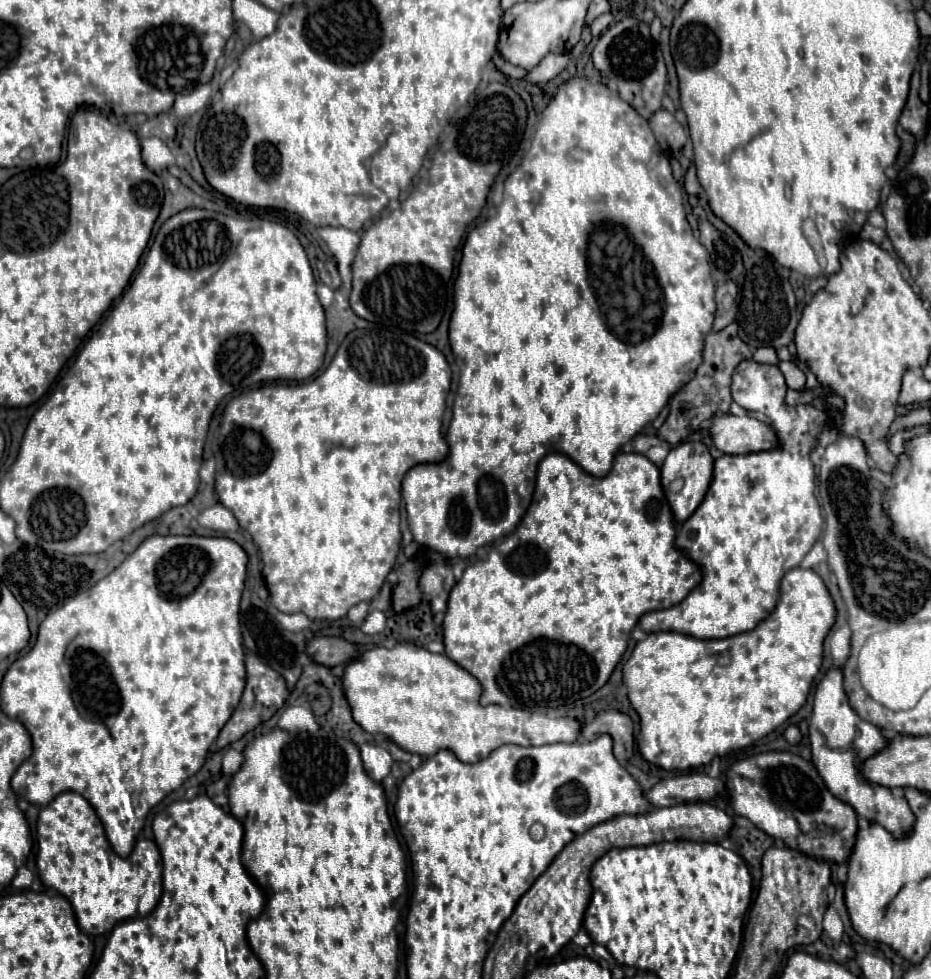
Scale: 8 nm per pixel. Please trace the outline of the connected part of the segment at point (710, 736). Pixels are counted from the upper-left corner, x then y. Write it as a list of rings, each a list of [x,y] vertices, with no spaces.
[[[793,568],[789,570],[779,584],[779,600],[775,610],[761,620],[753,630],[737,634],[737,636],[729,636],[723,640],[697,640],[679,632],[653,632],[649,634],[645,640],[637,642],[637,646],[633,648],[631,658],[625,662],[623,666],[623,684],[627,686],[627,698],[633,706],[633,710],[639,714],[639,736],[637,736],[637,746],[639,746],[639,754],[643,760],[663,768],[663,770],[687,770],[687,768],[697,768],[703,766],[707,762],[711,762],[715,756],[725,756],[733,750],[745,748],[751,742],[767,736],[771,730],[775,730],[777,726],[781,726],[785,720],[789,720],[807,700],[809,688],[813,678],[817,676],[819,668],[821,668],[821,658],[823,658],[823,640],[827,636],[827,632],[831,630],[835,622],[835,606],[833,600],[823,584],[823,580],[819,578],[819,574],[815,574],[813,570],[803,570],[803,568]]]

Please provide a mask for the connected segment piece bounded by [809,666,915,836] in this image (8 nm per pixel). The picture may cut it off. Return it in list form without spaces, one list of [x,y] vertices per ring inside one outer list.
[[[831,666],[815,688],[809,740],[813,764],[821,774],[823,782],[837,798],[851,804],[857,814],[865,816],[869,822],[879,822],[881,826],[885,826],[893,836],[903,836],[911,828],[915,818],[907,806],[907,800],[903,796],[893,796],[887,788],[881,788],[861,776],[863,760],[877,754],[887,744],[887,740],[881,736],[877,726],[859,718],[849,706],[847,694],[843,690],[843,674],[837,666]]]

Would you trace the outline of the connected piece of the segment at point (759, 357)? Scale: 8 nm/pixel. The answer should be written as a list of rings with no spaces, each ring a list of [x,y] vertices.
[[[757,348],[753,354],[753,360],[761,362],[761,364],[777,364],[779,362],[775,348]]]

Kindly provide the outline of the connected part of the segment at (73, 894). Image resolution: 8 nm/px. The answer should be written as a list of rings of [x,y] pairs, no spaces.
[[[77,792],[59,794],[39,812],[37,870],[45,886],[69,898],[77,924],[87,936],[103,936],[121,920],[143,918],[157,906],[163,892],[157,844],[141,838],[129,858],[115,856],[93,806]]]

